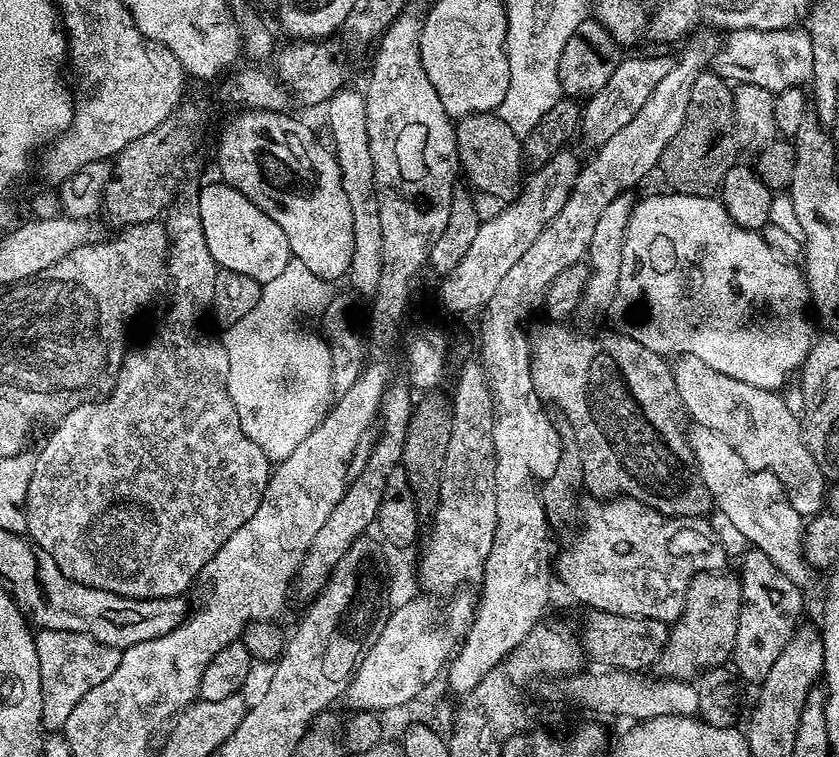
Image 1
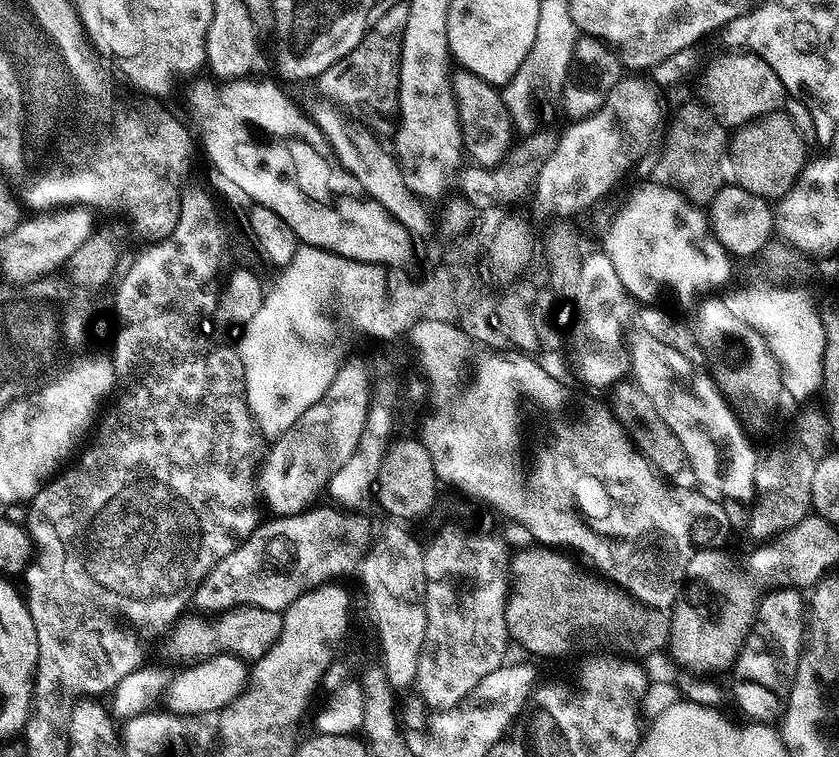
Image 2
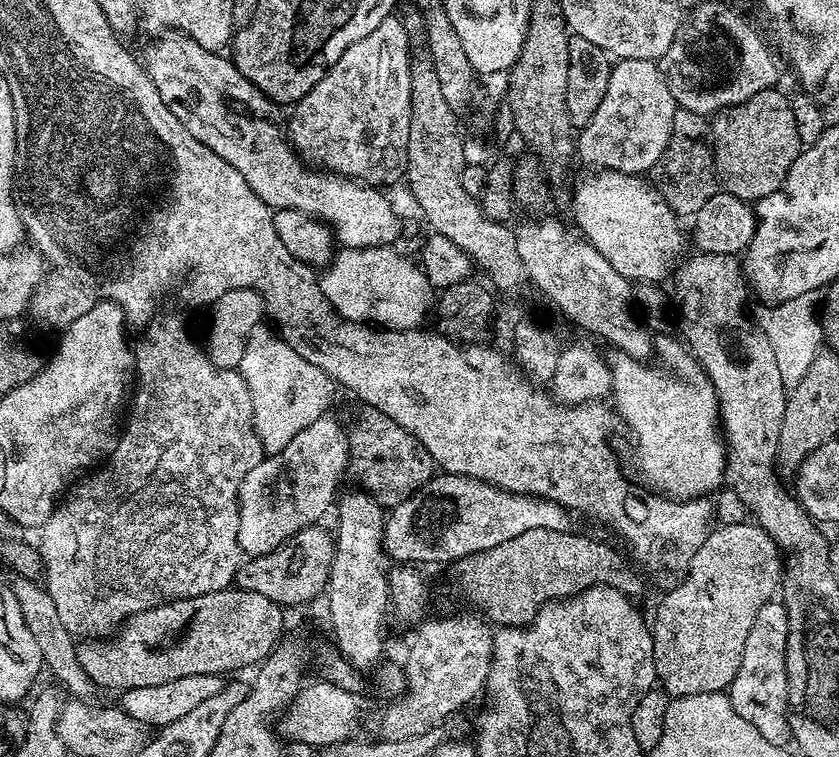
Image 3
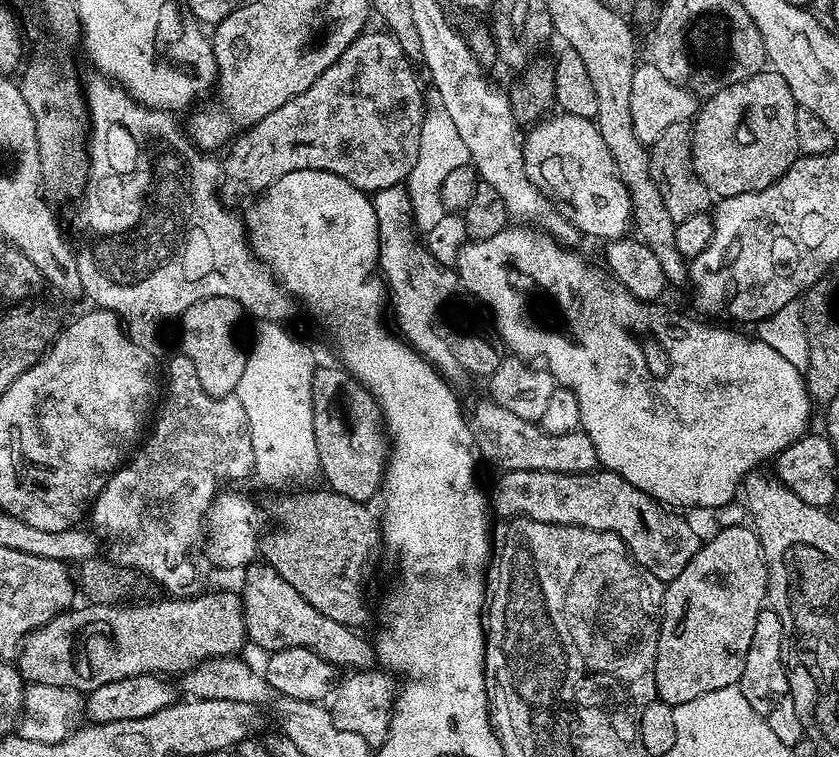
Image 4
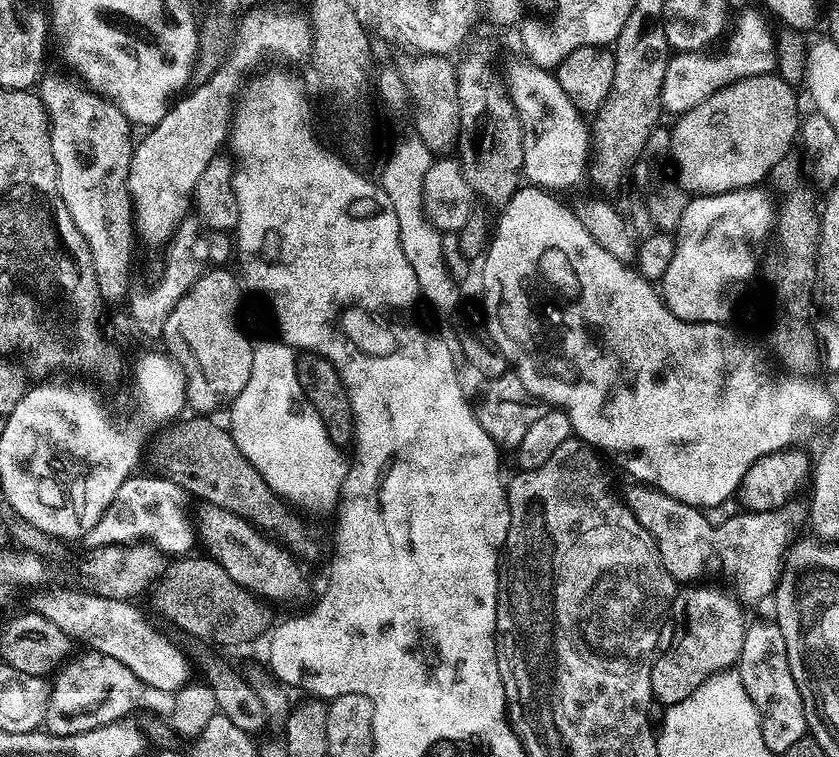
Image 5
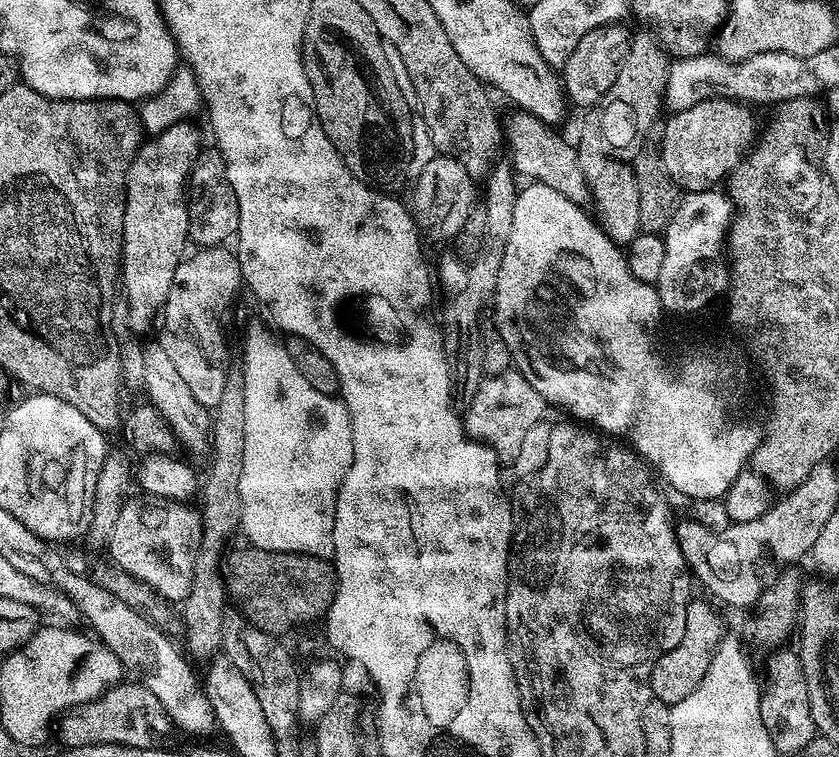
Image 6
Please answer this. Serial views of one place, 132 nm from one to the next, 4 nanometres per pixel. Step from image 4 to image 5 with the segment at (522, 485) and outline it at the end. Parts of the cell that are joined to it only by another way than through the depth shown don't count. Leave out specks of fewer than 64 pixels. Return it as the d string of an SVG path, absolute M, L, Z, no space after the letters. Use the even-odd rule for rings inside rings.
M639 482L629 483L625 490L623 503L627 505L628 511L632 512L636 521L643 526L654 538L658 546L658 554L662 566L678 582L700 582L705 578L712 578L715 572L721 572L729 580L731 591L745 605L756 604L773 595L776 591L776 583L780 580L780 569L782 567L785 552L793 535L788 520L783 511L754 512L751 510L741 511L741 516L732 516L724 520L720 525L711 524L705 513L698 508L691 508L688 504L678 502L670 498L665 492L659 492L656 488L650 488Z

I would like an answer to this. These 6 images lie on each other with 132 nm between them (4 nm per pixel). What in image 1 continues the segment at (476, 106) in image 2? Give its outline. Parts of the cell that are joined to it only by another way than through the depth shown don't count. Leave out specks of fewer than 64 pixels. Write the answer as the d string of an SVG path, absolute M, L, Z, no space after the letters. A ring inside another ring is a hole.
M493 111L467 114L457 121L455 129L459 165L469 175L469 180L475 185L473 187L479 192L492 194L504 203L511 203L524 176L524 173L522 174L524 144L521 137L517 136L506 121Z

